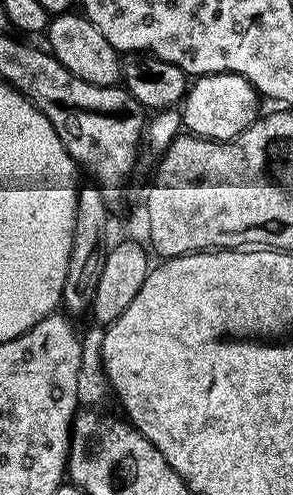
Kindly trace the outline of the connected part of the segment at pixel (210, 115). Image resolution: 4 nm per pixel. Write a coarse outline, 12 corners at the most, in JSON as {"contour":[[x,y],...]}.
{"contour":[[235,73],[187,88],[182,123],[230,141],[258,120],[260,94]]}

